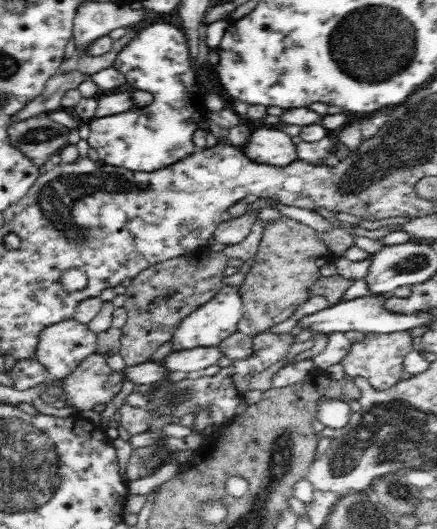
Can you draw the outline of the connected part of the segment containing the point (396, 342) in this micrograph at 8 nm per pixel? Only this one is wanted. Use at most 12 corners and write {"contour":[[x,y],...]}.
{"contour":[[408,331],[366,333],[341,359],[375,389],[402,381]]}

